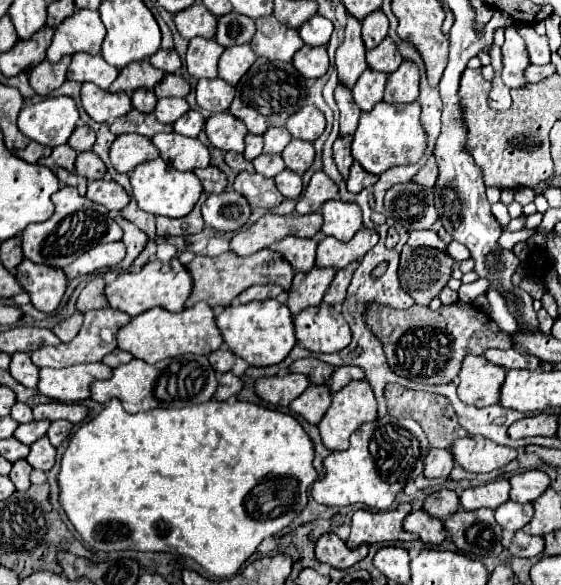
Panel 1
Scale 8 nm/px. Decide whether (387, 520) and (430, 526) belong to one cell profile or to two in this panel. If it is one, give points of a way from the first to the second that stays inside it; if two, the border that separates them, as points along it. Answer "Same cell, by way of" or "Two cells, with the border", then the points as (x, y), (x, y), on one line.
Two cells, with the border (413, 509), (412, 512), (404, 519), (403, 526), (407, 532), (415, 533), (417, 535), (417, 538)

